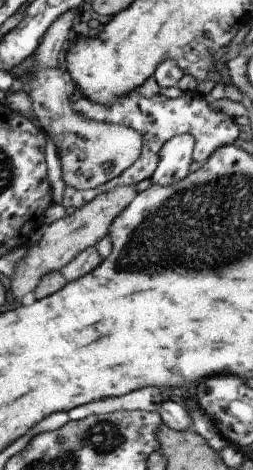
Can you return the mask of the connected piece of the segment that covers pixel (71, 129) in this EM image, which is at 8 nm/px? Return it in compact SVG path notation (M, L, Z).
M41 68L33 72L28 82L34 110L46 132L57 144L57 155L62 161L64 182L79 190L99 188L129 170L144 151L144 136L135 127L123 126L110 120L97 122L87 114L75 110L69 94L69 74L61 68Z

